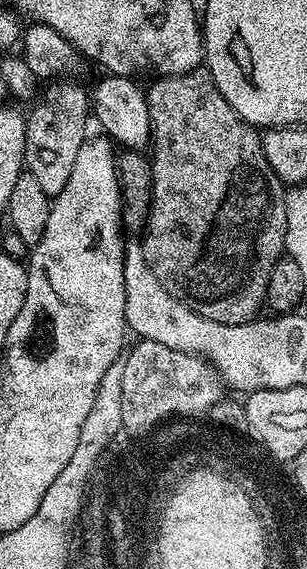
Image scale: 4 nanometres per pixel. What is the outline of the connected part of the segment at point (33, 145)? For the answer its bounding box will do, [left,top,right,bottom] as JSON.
[23,78,90,198]

